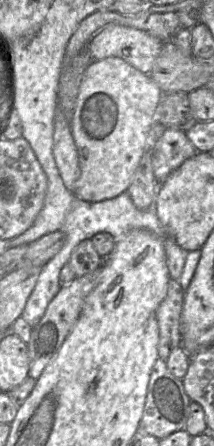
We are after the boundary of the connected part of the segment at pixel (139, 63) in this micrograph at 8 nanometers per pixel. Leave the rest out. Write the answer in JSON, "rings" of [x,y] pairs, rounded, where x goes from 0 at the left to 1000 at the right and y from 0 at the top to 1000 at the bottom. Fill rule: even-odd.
{"rings":[[[570,56],[491,58],[411,96],[430,135],[551,128],[701,166],[762,94],[696,74]]]}

